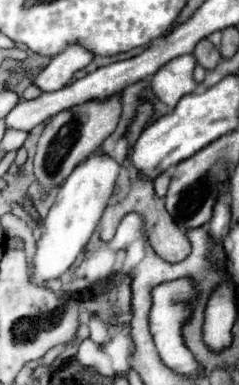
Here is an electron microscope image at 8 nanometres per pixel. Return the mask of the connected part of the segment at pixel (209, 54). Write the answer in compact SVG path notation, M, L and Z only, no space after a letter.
M200 39L200 43L196 43L194 57L198 65L202 65L204 69L214 69L220 63L220 53L214 49L214 45L208 39Z

